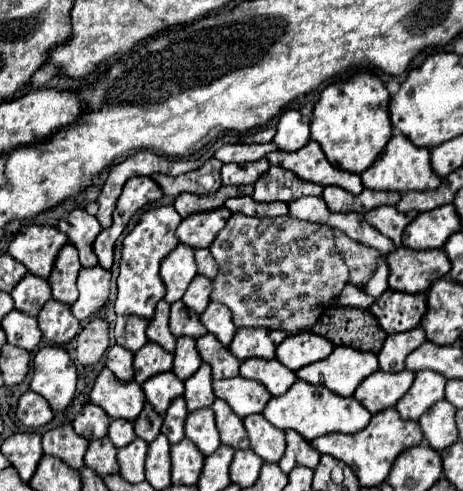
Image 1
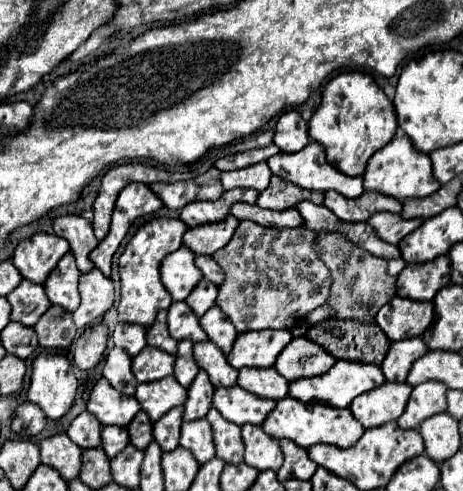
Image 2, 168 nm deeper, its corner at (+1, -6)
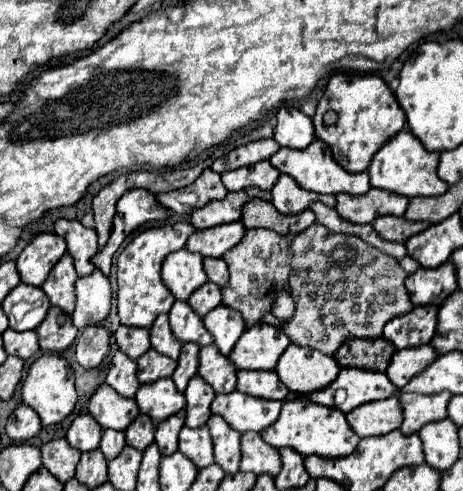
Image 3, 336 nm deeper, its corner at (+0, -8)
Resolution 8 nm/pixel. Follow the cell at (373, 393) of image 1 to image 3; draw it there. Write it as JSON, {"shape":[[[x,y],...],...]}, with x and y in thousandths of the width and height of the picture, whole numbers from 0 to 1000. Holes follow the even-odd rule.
{"shape":[[[860,807],[842,815],[816,815],[786,827],[765,831],[747,843],[752,864],[778,892],[795,888],[829,888],[868,864],[868,835],[860,823]]]}

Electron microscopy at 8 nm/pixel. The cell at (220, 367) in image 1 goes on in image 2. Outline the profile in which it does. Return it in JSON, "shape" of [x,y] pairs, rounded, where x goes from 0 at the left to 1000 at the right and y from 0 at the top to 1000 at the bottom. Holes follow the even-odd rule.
{"shape":[[[456,692],[425,697],[417,705],[417,725],[430,749],[438,749],[451,762],[451,774],[464,790],[477,790],[477,786],[490,790],[512,778],[516,758],[503,745],[495,745],[486,721]]]}

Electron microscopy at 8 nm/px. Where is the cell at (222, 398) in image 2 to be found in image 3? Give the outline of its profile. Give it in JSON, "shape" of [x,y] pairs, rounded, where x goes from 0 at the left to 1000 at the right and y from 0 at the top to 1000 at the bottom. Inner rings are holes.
{"shape":[[[514,794],[497,802],[471,802],[458,819],[458,843],[479,847],[505,876],[527,880],[566,880],[587,859],[596,859],[605,843],[609,819],[566,815]]]}

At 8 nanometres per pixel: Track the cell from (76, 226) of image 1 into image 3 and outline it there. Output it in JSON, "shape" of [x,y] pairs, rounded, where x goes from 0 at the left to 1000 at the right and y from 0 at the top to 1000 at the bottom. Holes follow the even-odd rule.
{"shape":[[[125,448],[117,473],[143,489],[168,562],[190,562],[203,554],[203,538],[194,530],[212,513],[207,468],[181,464],[168,448]]]}

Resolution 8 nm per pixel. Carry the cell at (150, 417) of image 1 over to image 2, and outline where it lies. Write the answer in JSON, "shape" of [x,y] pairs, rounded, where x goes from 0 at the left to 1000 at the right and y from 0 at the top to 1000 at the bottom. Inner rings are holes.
{"shape":[[[309,835],[296,843],[296,851],[287,851],[274,876],[283,888],[283,904],[296,908],[300,916],[313,916],[330,900],[330,864]]]}

